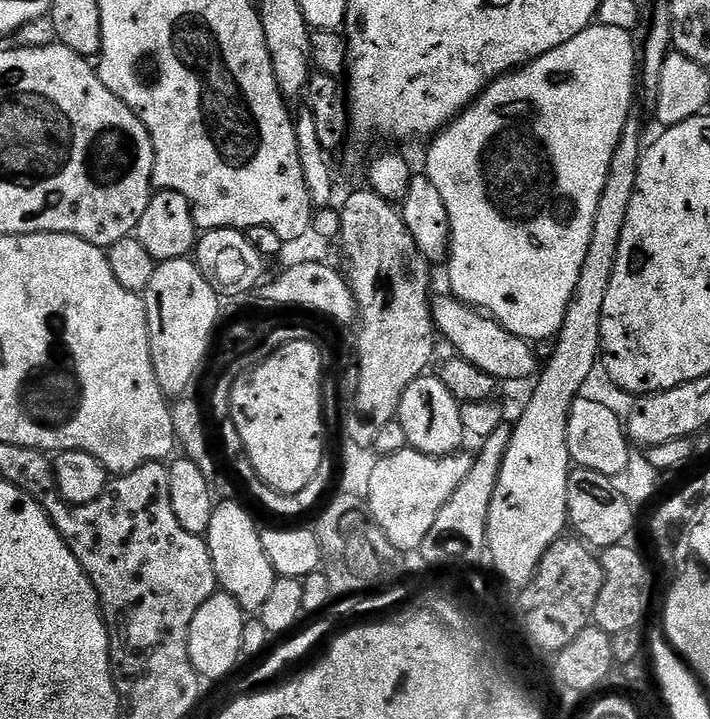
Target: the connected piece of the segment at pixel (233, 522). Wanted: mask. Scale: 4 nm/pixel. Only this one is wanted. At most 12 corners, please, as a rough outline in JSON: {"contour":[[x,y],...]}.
{"contour":[[217,503],[206,539],[219,591],[256,614],[278,577],[255,518]]}

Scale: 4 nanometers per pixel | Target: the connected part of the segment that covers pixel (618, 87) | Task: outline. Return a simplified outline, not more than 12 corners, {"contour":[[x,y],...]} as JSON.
{"contour":[[593,23],[431,137],[451,295],[560,332],[638,44]]}

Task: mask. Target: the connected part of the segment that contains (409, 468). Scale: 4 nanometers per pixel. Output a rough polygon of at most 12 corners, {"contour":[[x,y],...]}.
{"contour":[[461,450],[377,459],[367,511],[399,552],[420,549],[470,474]]}

